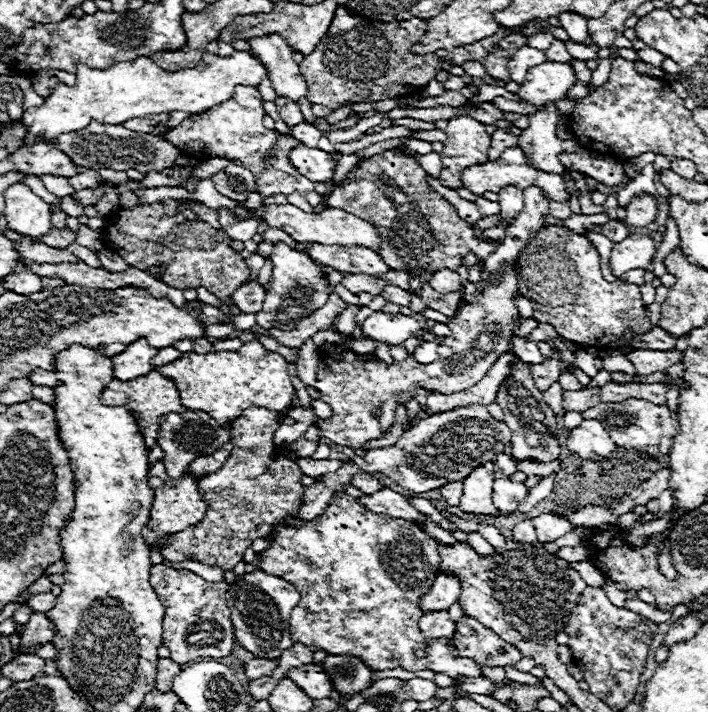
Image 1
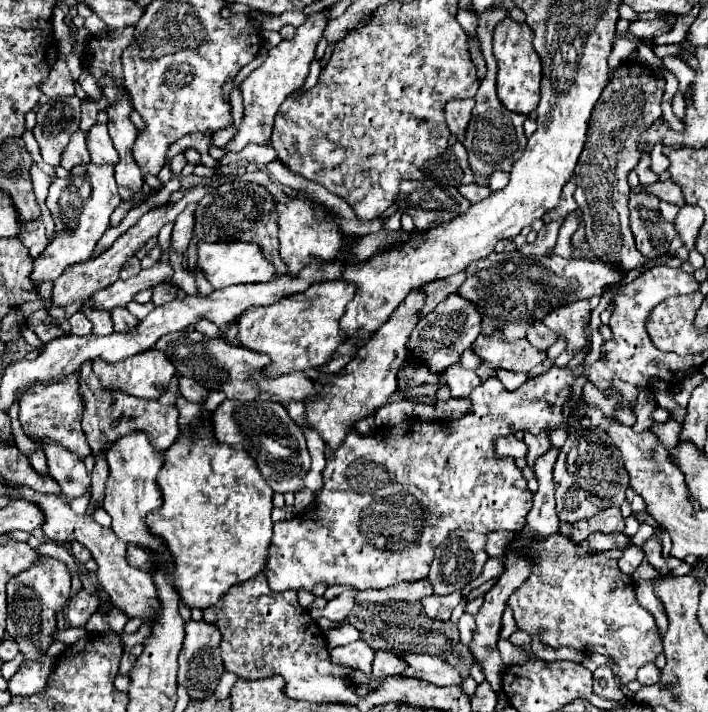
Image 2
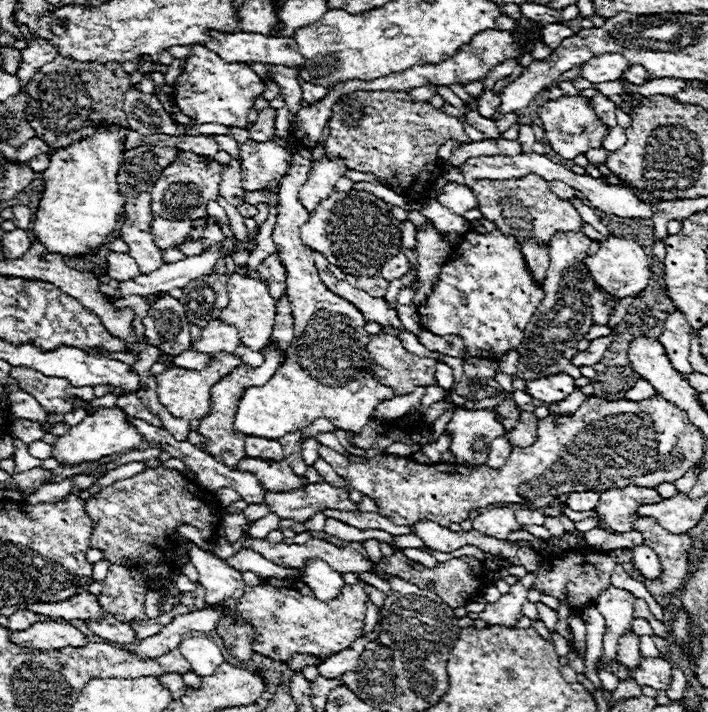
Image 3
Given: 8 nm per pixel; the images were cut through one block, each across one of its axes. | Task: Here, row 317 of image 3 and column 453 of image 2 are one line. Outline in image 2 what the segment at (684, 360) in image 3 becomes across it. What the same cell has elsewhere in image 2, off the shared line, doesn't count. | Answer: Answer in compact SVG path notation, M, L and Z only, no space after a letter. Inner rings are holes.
M406 652L406 654L398 654L398 658L406 664L406 668L402 672L404 678L418 678L418 680L426 680L436 686L462 684L458 670L448 666L444 660L440 660L436 656Z

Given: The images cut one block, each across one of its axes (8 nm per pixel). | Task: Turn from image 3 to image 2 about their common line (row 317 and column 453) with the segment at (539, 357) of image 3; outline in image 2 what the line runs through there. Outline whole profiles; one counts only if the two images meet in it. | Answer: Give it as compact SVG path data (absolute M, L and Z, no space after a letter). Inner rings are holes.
M462 530L452 532L450 538L444 544L438 546L434 562L430 566L428 580L434 586L434 594L446 596L446 594L452 594L456 590L462 590L466 584L470 584L472 580L476 580L480 576L480 572L482 572L484 562L488 560L484 544L486 544L486 536L484 534L462 532Z

